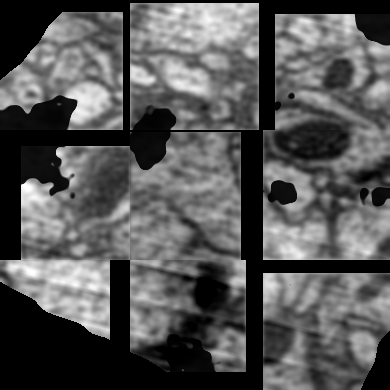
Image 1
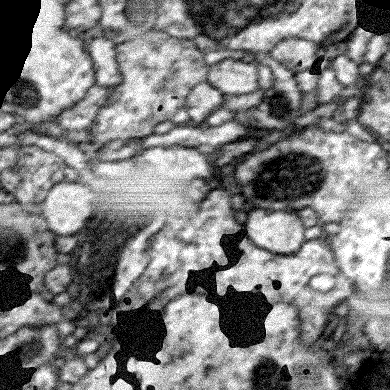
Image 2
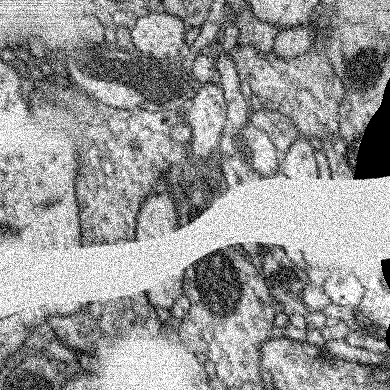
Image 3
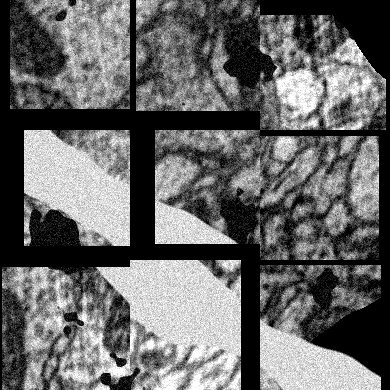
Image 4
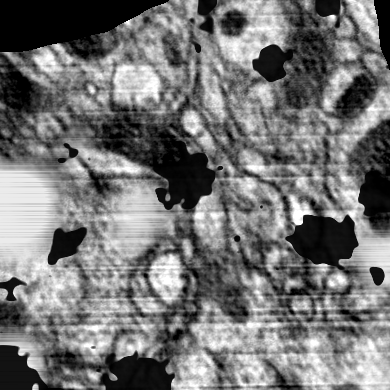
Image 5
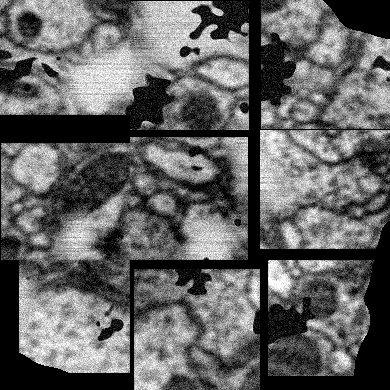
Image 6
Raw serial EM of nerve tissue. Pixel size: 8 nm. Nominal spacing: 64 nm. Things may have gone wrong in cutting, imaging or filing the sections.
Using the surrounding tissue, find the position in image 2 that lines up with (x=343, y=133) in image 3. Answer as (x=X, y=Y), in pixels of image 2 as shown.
(x=190, y=35)

